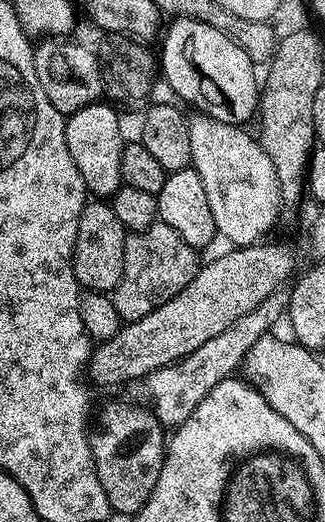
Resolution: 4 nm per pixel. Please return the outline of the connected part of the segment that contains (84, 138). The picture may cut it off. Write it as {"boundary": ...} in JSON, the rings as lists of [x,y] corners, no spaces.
{"boundary":[[[96,102],[78,108],[65,120],[65,142],[69,146],[77,170],[81,170],[81,178],[85,182],[88,193],[95,198],[110,198],[123,184],[121,178],[121,154],[125,137],[119,129],[119,116],[107,102]]]}

